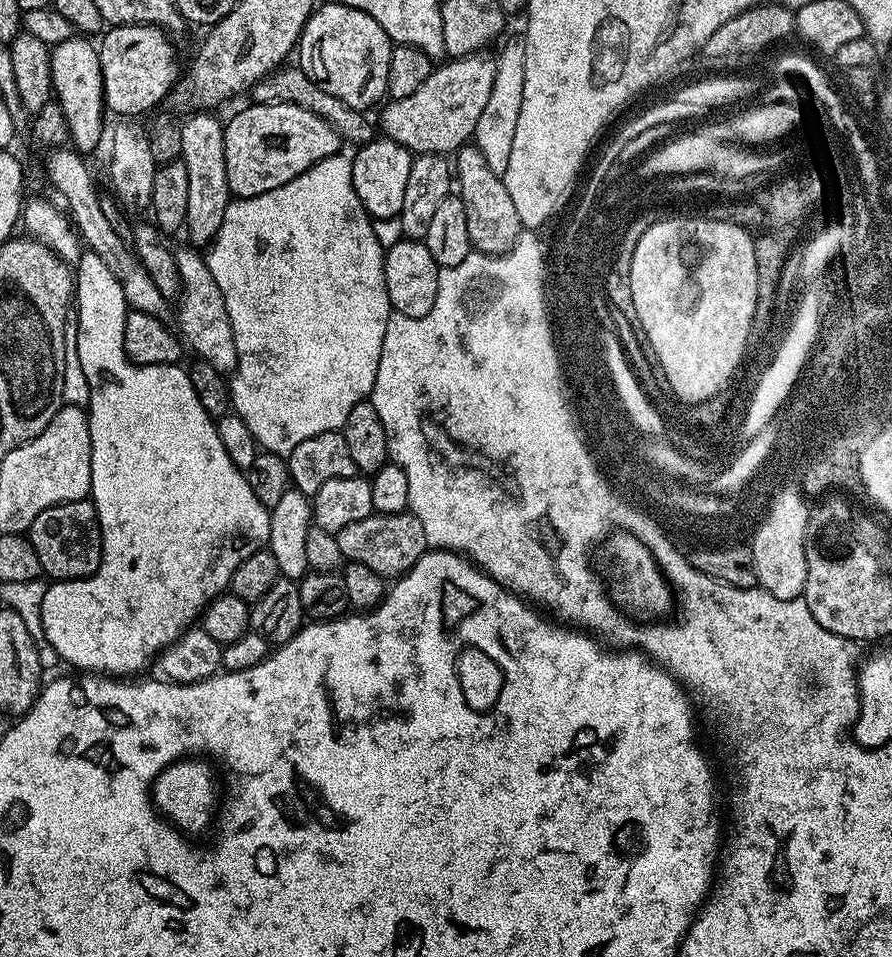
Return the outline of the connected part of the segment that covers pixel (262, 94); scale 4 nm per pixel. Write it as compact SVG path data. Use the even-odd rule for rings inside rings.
M281 66L275 72L269 72L267 76L261 78L257 84L253 84L250 89L251 99L257 104L302 106L302 110L310 110L310 114L318 114L318 118L322 118L322 122L326 122L340 135L340 139L345 145L359 146L369 144L372 140L377 139L378 132L373 121L371 124L364 117L367 115L361 109L346 106L346 102L342 102L342 98L334 98L334 94L326 94L326 90L322 90L322 86L315 84L299 66L288 67Z

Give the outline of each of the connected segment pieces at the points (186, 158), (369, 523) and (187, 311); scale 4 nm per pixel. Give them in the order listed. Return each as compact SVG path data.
M196 110L181 123L182 154L180 159L188 175L188 202L184 228L193 245L207 246L218 234L226 206L230 202L226 182L226 146L224 145L224 124L216 121L211 111Z
M410 510L367 516L362 518L362 522L345 526L340 532L335 533L335 537L338 550L342 550L345 561L370 566L374 574L385 578L399 578L406 575L414 566L414 562L418 562L418 558L422 558L424 553L429 551L422 522L418 522L418 518Z
M195 247L176 248L175 257L178 275L181 278L181 290L178 297L180 309L176 312L176 320L180 323L179 335L189 349L196 351L199 359L210 362L214 370L231 374L236 370L238 352L234 346L234 332L230 330L230 314L226 314L226 302L222 298L222 290L218 290L218 282L214 282L214 274L210 274L207 259L200 256Z

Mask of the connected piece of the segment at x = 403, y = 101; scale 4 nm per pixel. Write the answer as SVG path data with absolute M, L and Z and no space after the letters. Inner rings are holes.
M488 54L452 58L437 67L414 94L383 105L378 128L413 154L452 154L473 139L478 118L494 85L496 60Z

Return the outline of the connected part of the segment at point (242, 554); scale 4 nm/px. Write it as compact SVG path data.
M87 250L81 251L80 259L74 264L74 327L76 338L74 350L78 354L78 362L82 366L82 374L86 374L88 383L88 425L90 426L90 470L92 471L92 490L90 499L96 505L96 517L100 520L100 545L102 558L98 570L92 576L84 576L80 580L58 580L49 583L44 589L42 598L42 630L44 643L54 646L57 657L68 664L73 664L84 674L99 674L113 678L132 678L144 667L151 665L156 657L179 638L180 633L188 631L201 619L202 613L212 600L225 595L229 591L234 570L250 558L250 554L261 551L270 538L271 511L258 502L254 490L250 490L247 475L230 462L230 454L226 454L226 446L222 446L222 438L218 438L216 420L202 410L202 402L198 402L198 394L190 382L187 371L180 364L133 364L124 349L124 331L126 318L130 309L126 302L126 294L122 294L122 286L118 278L98 258L98 254Z

